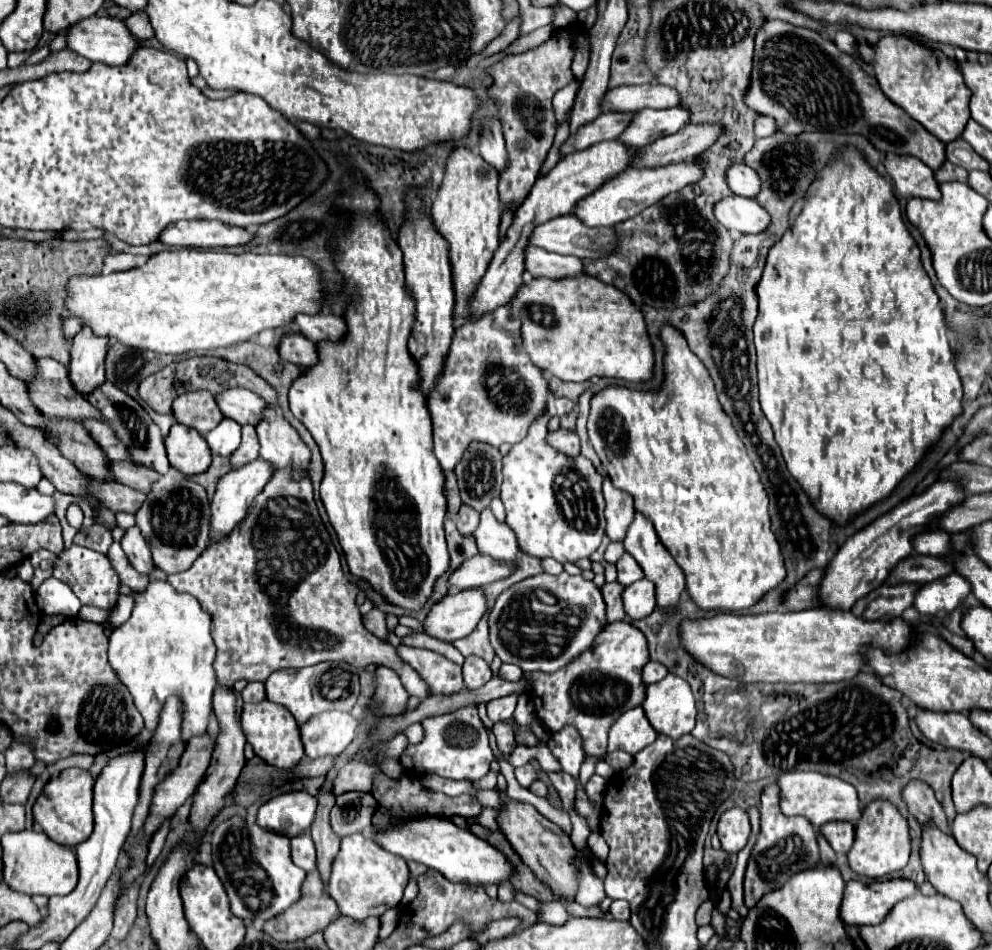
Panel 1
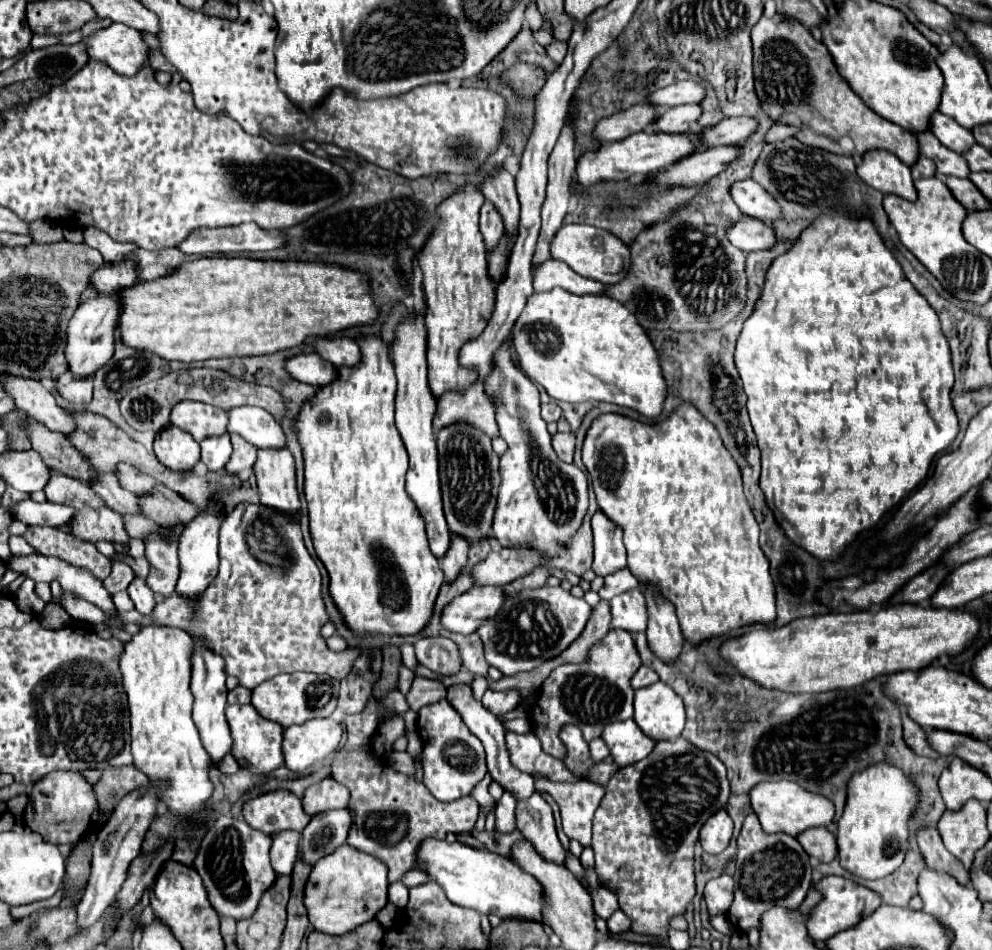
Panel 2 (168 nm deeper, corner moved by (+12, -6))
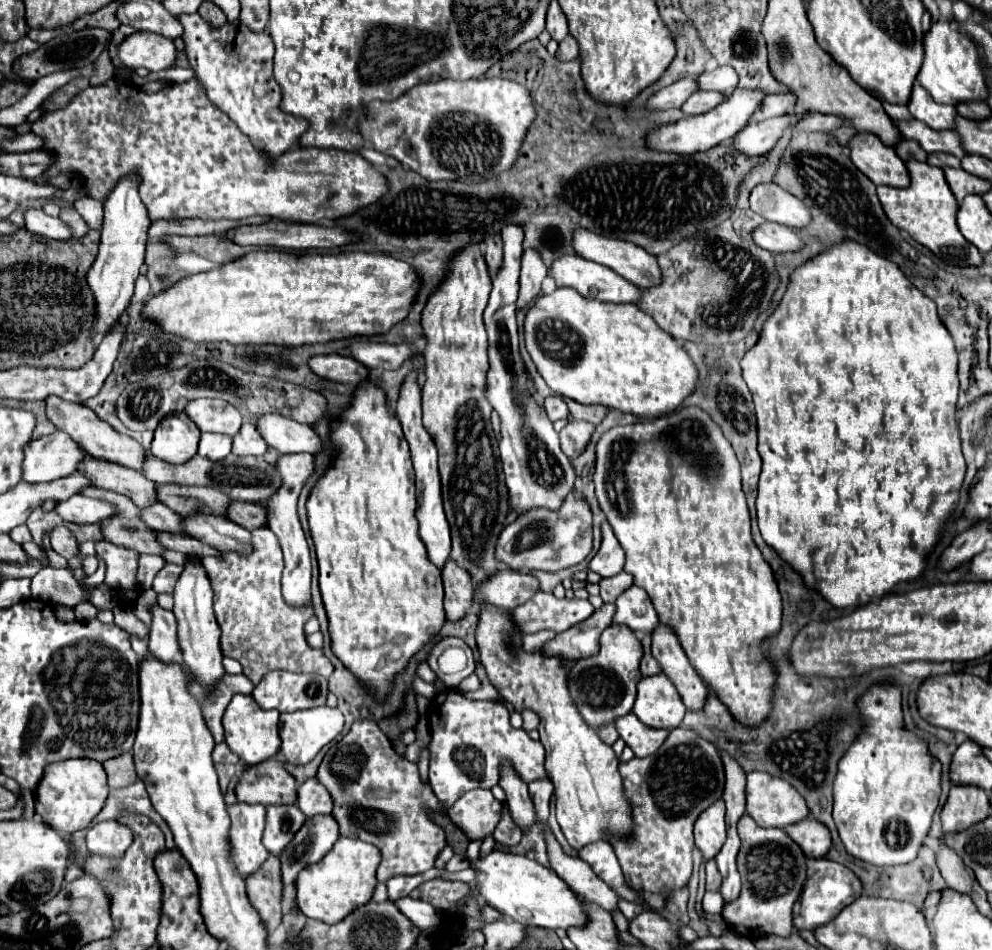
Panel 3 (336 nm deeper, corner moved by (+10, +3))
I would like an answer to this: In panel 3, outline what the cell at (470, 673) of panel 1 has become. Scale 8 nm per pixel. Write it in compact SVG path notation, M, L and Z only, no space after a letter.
M509 761L501 763L499 769L499 785L507 793L507 805L511 811L513 821L525 831L535 823L535 811L531 797L527 793L527 783L515 773L513 765Z

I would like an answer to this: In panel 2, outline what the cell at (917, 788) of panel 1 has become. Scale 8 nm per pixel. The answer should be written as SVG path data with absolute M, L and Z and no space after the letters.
M923 828L921 832L917 832L917 844L929 868L933 868L935 872L945 872L959 880L959 884L969 886L969 872L965 872L961 860L947 852L937 828Z

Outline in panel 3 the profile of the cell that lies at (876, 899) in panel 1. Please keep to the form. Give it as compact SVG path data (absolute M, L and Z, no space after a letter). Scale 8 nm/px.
M809 859L807 861L807 883L803 887L803 895L799 897L799 903L795 903L795 915L793 915L793 925L801 929L811 929L815 931L817 927L827 925L847 903L853 903L863 895L863 883L859 877L847 869L845 865L831 861L831 859Z

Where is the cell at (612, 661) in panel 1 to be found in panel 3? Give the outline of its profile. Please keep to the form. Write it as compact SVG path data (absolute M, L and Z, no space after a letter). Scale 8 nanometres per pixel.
M609 625L601 633L601 649L595 657L579 659L571 667L567 675L567 687L571 693L571 699L583 717L583 721L593 729L599 731L599 727L605 727L613 723L615 719L627 715L633 711L635 703L635 687L641 681L639 661L643 657L641 641L635 637L635 633L625 625Z

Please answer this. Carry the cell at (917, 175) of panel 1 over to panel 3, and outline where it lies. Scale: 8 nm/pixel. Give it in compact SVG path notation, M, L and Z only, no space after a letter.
M857 133L851 139L851 161L863 171L875 185L889 185L905 189L909 187L909 171L901 157L881 143L873 133Z

